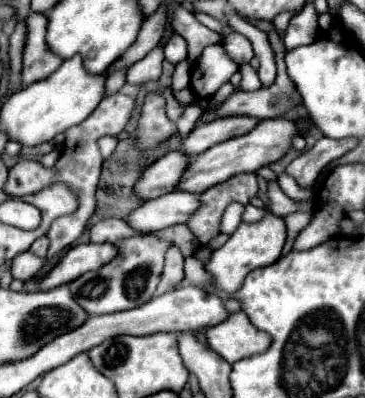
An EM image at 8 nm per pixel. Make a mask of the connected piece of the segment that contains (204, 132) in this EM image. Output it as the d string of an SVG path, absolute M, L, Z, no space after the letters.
M236 115L236 117L216 117L208 123L198 125L182 145L182 151L188 155L200 155L206 149L210 149L216 143L228 141L232 137L240 137L244 133L250 133L260 119L256 117L246 117L246 115Z

